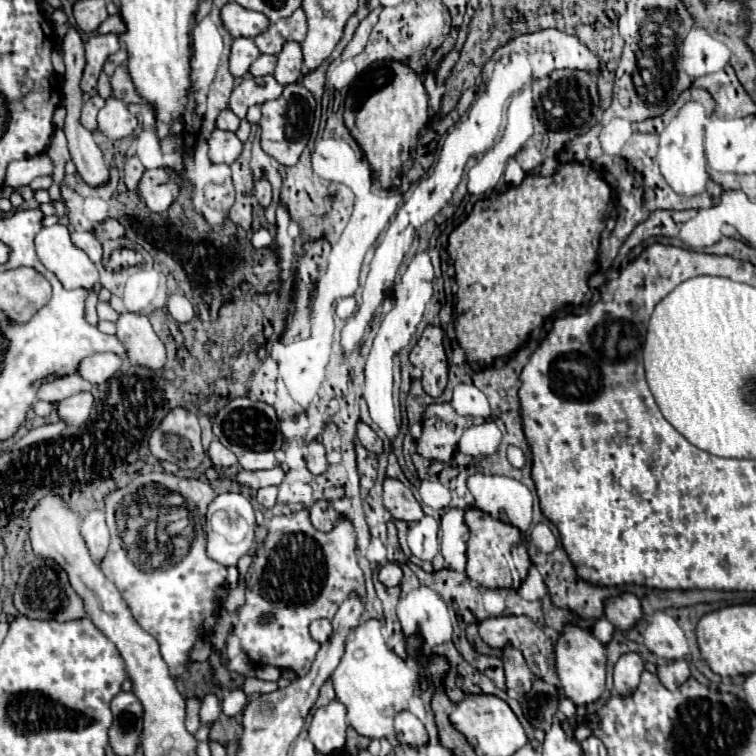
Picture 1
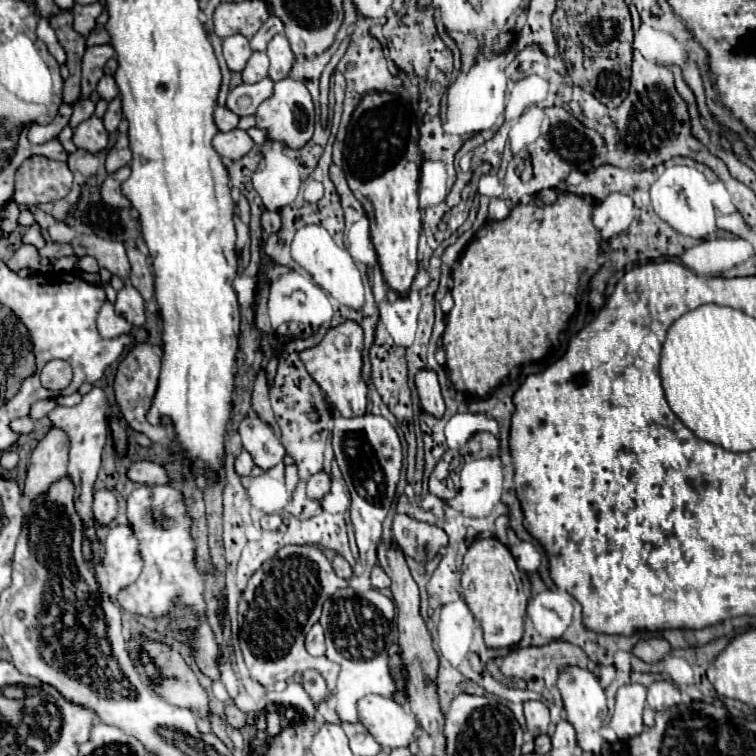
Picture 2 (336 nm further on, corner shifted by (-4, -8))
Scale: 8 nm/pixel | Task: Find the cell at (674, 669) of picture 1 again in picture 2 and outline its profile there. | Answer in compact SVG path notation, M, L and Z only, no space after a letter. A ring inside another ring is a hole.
M658 680L648 686L648 706L652 710L666 710L676 702L680 702L680 688L674 682Z

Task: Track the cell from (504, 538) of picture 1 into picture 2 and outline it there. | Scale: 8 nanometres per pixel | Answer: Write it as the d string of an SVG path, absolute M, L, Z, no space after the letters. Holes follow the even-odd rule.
M494 536L476 538L462 562L462 598L484 630L484 642L490 648L514 646L522 638L522 620L531 598L528 575L520 571L510 550Z

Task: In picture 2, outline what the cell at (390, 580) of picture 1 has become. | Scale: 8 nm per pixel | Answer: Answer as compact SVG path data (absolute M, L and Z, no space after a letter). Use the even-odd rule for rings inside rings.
M374 566L374 570L372 570L372 586L374 586L376 590L390 586L390 578L386 576L386 572L384 572L380 566Z

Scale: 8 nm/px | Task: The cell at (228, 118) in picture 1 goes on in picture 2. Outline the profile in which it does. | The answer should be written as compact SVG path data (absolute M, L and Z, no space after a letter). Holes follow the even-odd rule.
M216 108L214 110L214 122L216 122L216 126L218 126L218 130L220 132L230 132L230 130L234 130L236 126L238 126L238 116L234 114L234 112L230 112L228 108Z

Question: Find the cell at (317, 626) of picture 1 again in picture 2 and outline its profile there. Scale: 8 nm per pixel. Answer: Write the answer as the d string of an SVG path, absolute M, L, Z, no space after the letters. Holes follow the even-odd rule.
M314 624L306 634L306 650L312 656L324 656L324 630L320 624Z

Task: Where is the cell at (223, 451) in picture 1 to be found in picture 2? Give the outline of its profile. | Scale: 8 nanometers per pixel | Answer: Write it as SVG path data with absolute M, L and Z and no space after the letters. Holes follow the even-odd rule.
M242 450L240 456L238 456L236 462L234 462L234 468L236 468L236 472L238 472L240 476L250 476L250 470L254 468L252 456L250 456L246 450Z

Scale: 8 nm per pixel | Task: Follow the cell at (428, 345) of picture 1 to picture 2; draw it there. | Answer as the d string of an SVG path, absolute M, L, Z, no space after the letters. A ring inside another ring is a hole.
M420 370L416 374L416 388L418 388L418 396L420 396L420 404L424 412L436 414L436 418L440 418L444 414L444 398L440 392L440 382L438 382L438 374L434 370Z

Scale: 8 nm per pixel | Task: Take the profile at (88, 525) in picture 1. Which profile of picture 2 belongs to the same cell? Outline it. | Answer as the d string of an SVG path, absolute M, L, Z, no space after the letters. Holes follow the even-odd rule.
M110 490L94 492L94 518L100 526L108 526L116 518L116 498Z

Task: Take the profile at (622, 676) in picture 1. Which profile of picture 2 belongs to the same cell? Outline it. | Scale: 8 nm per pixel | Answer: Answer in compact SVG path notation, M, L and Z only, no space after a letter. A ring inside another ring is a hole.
M626 684L618 688L616 710L610 728L620 740L628 740L642 732L642 710L646 706L646 688L642 684Z

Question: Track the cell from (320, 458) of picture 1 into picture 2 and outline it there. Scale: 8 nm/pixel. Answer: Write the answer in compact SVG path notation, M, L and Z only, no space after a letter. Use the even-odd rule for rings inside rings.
M318 472L308 480L308 496L320 500L330 490L330 476L326 472Z

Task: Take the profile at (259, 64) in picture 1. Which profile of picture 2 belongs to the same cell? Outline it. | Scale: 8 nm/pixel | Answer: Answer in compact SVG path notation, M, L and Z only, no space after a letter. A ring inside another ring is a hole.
M252 52L246 68L242 70L242 80L248 84L254 84L254 82L266 78L268 66L270 66L270 60L268 60L266 52Z

